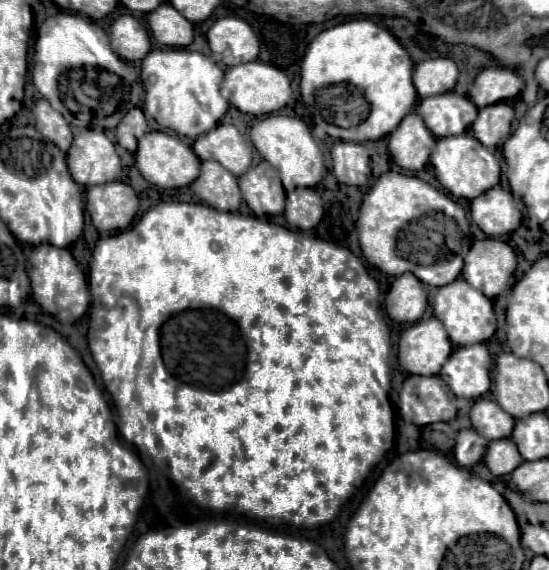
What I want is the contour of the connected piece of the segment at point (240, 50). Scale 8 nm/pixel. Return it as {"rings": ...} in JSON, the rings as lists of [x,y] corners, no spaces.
{"rings":[[[223,17],[223,19],[217,19],[211,29],[207,31],[207,41],[209,41],[209,47],[213,53],[219,53],[221,55],[221,61],[225,65],[241,65],[243,61],[255,61],[257,55],[259,55],[259,39],[255,35],[255,31],[251,29],[251,25],[243,19],[237,19],[237,17]]]}

